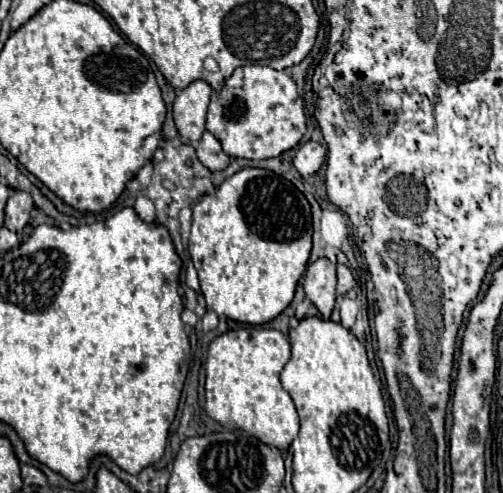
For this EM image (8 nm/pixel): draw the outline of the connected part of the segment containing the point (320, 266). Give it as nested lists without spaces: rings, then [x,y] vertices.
[[[328,259],[310,263],[304,275],[304,291],[322,317],[330,319],[336,301],[336,265]]]

